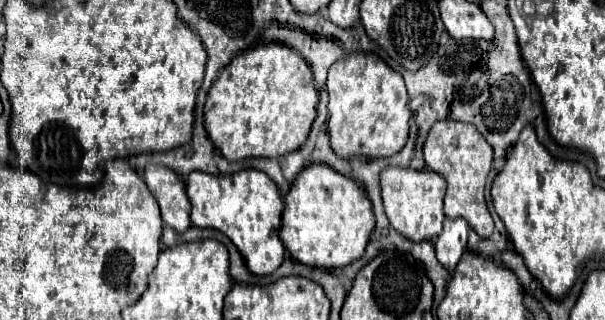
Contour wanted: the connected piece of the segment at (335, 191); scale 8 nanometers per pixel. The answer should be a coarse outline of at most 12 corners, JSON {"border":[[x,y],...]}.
{"border":[[327,164],[295,176],[279,234],[297,262],[363,256],[365,190]]}

